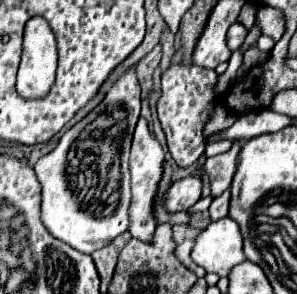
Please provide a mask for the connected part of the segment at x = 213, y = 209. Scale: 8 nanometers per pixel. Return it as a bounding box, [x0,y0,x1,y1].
[210,191,230,221]

